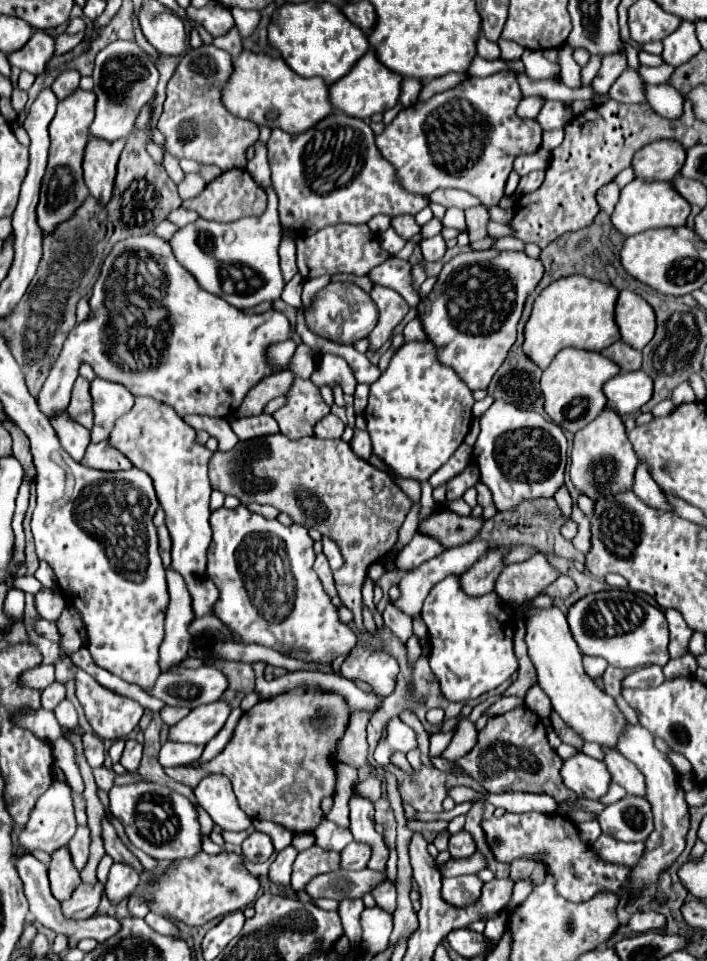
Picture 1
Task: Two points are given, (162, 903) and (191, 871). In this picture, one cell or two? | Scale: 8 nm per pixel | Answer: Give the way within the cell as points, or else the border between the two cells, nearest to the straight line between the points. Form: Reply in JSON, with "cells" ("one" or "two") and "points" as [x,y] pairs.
{"cells":"one","points":[[179,871]]}

